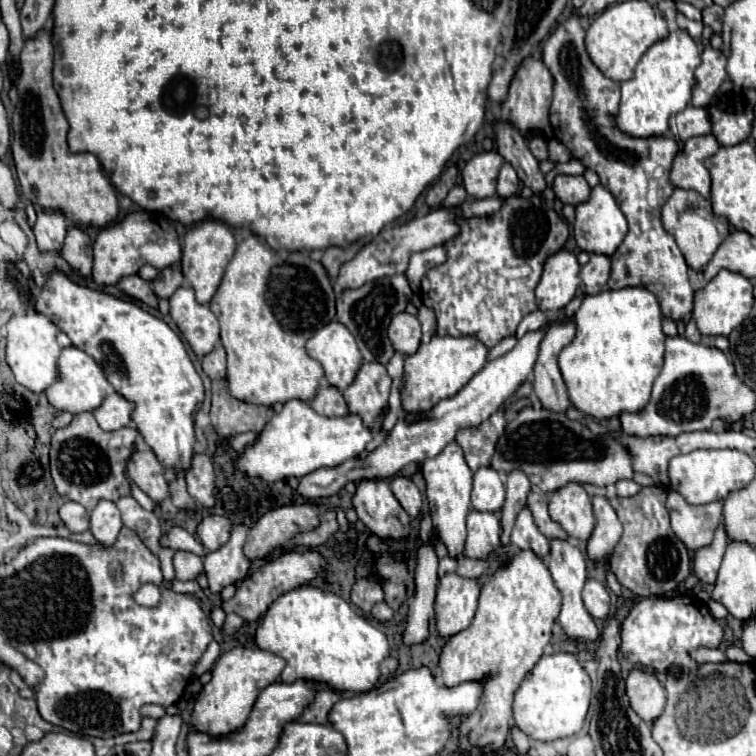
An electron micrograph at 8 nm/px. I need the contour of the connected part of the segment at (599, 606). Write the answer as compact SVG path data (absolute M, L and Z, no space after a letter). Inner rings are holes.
M588 579L582 589L584 607L596 619L606 619L610 615L610 591L596 579Z

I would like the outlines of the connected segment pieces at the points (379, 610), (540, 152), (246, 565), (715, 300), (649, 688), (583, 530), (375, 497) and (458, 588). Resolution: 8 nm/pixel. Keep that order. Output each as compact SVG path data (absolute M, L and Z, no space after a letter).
M376 603L374 607L372 607L372 615L374 615L374 619L378 619L378 621L390 621L392 619L392 615L394 615L394 611L392 611L392 607L388 607L388 603Z
M528 139L528 149L530 149L532 155L536 157L536 161L548 159L548 145L546 145L546 139Z
M232 525L230 539L218 551L208 553L204 559L204 571L208 575L208 585L212 593L220 593L224 587L242 579L250 569L250 559L242 553L246 539L246 525Z
M722 269L704 289L698 289L694 293L694 311L692 317L696 319L696 325L702 335L716 337L716 335L730 335L734 327L738 327L748 313L752 311L754 295L752 295L752 283L728 269Z
M632 671L626 679L626 695L630 699L630 707L646 723L654 723L664 713L666 693L654 673Z
M568 483L550 495L550 515L570 537L580 541L588 541L596 527L592 501L578 483Z
M362 479L352 505L360 521L382 539L402 539L410 531L410 517L384 479Z
M446 573L438 583L436 627L442 637L464 631L476 613L480 585L476 579Z

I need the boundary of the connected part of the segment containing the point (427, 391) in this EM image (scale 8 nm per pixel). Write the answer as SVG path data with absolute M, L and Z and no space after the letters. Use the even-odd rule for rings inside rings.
M434 335L428 345L406 357L404 361L404 385L402 385L402 407L404 411L428 413L438 401L448 399L464 387L472 375L476 375L488 363L488 347L476 337L440 337Z

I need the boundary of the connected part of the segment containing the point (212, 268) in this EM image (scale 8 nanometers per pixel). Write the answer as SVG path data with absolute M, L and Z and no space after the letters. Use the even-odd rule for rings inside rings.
M206 219L194 227L188 229L188 233L184 235L184 245L182 245L182 273L188 279L188 283L192 285L192 289L196 291L196 301L198 303L210 303L212 295L216 293L224 269L228 265L228 261L232 259L236 249L236 241L232 235L232 229L216 219Z

